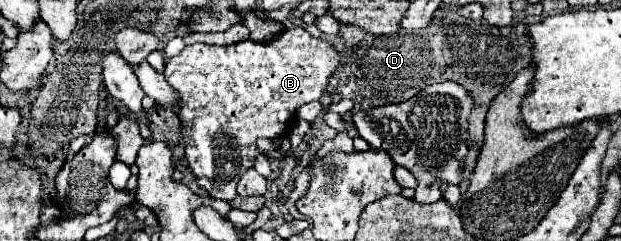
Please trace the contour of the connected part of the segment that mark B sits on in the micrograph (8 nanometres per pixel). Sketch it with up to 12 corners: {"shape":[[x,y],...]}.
{"shape":[[302,27],[268,43],[186,45],[180,97],[198,187],[236,193],[340,61]]}

